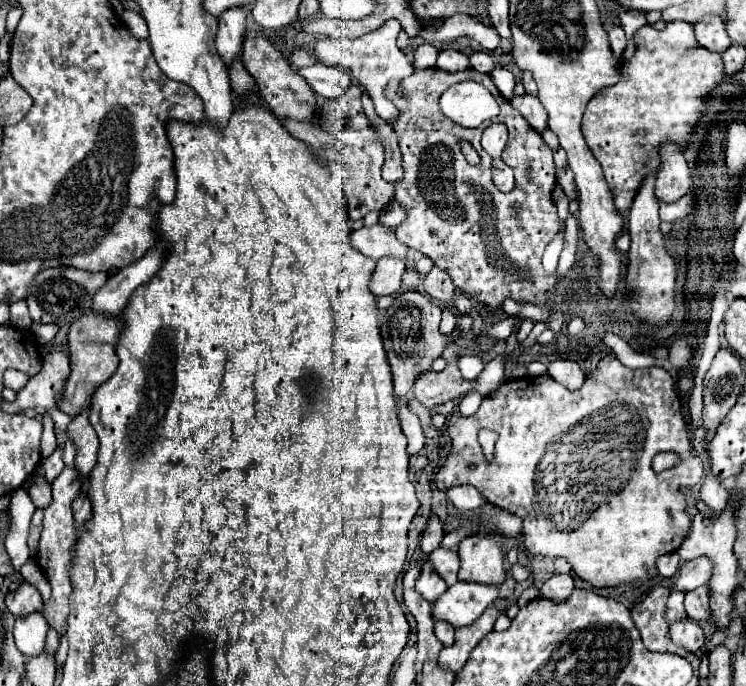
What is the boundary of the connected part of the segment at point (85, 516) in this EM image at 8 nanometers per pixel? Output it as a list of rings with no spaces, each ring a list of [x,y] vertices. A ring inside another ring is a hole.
[[[80,495],[80,497],[76,499],[76,503],[72,503],[72,509],[74,509],[74,519],[76,519],[78,527],[84,527],[84,523],[92,519],[92,507],[90,507],[88,497]]]

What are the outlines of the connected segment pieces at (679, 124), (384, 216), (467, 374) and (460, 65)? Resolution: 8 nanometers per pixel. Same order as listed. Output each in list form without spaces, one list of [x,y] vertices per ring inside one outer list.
[[[670,21],[664,31],[644,25],[634,33],[634,43],[636,55],[622,67],[620,81],[596,93],[596,97],[588,101],[582,117],[582,133],[594,157],[604,169],[604,177],[614,195],[614,205],[620,213],[626,213],[630,209],[644,175],[650,173],[650,169],[658,169],[660,143],[674,141],[680,149],[684,149],[696,121],[700,119],[702,99],[714,93],[718,83],[728,79],[722,69],[722,59],[712,59],[712,53],[708,49],[696,45],[693,25],[686,21]]]
[[[392,199],[392,201],[388,203],[388,207],[380,213],[380,223],[388,225],[388,227],[396,227],[402,219],[404,219],[404,211],[400,209],[400,205],[398,205],[394,199]]]
[[[466,355],[466,357],[460,357],[458,367],[460,367],[460,371],[462,371],[462,377],[464,377],[464,379],[474,381],[474,379],[484,371],[486,363],[484,363],[480,357],[476,357],[476,355]]]
[[[448,47],[438,53],[436,67],[442,71],[464,71],[470,67],[470,61],[468,61],[468,55],[464,55],[462,51]]]

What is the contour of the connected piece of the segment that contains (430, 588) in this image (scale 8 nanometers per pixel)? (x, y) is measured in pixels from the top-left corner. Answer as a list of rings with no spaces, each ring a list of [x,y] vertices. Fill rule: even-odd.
[[[428,565],[422,567],[422,573],[420,573],[420,579],[416,581],[416,591],[426,599],[426,601],[436,601],[436,597],[440,597],[444,591],[448,589],[446,581],[436,573],[432,571]]]

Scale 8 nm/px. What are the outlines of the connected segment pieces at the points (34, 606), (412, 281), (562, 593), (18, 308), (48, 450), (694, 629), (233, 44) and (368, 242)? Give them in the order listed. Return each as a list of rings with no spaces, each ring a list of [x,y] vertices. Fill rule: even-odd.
[[[22,583],[14,593],[6,595],[6,607],[16,617],[28,615],[28,613],[34,613],[34,611],[42,609],[42,597],[40,597],[40,593],[34,585]]]
[[[406,269],[404,277],[402,277],[402,289],[400,289],[400,291],[416,289],[418,283],[420,283],[420,277],[422,277],[422,275],[418,275],[418,271],[414,271],[414,269]]]
[[[554,573],[540,589],[542,597],[552,599],[552,601],[564,601],[574,589],[574,581],[572,575],[562,575],[562,573]]]
[[[16,301],[16,303],[10,305],[10,321],[18,329],[28,329],[32,325],[32,317],[28,313],[26,301]]]
[[[42,434],[41,443],[40,443],[40,451],[42,457],[48,457],[48,455],[52,455],[52,451],[56,449],[56,438],[55,434]]]
[[[690,617],[676,619],[670,625],[670,637],[672,637],[672,641],[676,645],[686,647],[688,651],[698,651],[704,645],[704,631],[702,631],[702,627],[696,621],[692,621]]]
[[[228,9],[218,21],[218,35],[216,35],[216,51],[226,65],[230,65],[240,49],[242,37],[246,31],[246,11],[248,9]]]
[[[380,223],[352,231],[350,241],[352,241],[354,249],[358,249],[360,253],[364,253],[372,259],[380,259],[386,255],[406,259],[406,245],[402,245],[394,237],[394,233],[390,233],[390,229],[384,229],[384,225],[380,225]]]

